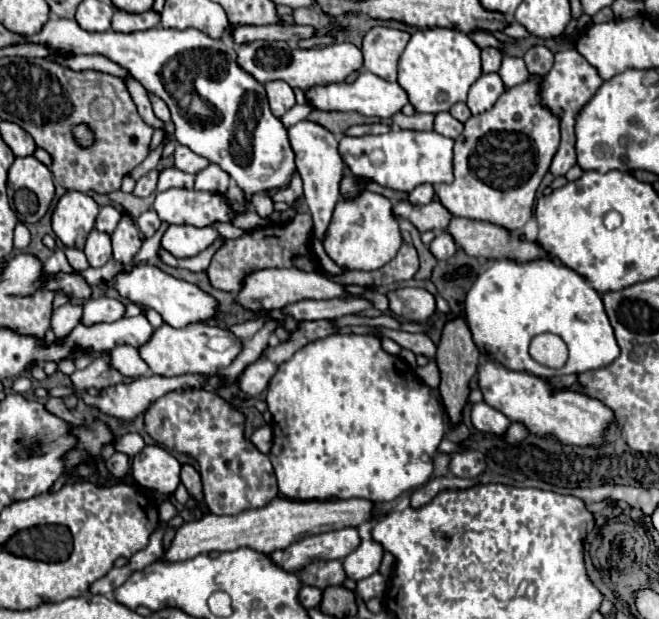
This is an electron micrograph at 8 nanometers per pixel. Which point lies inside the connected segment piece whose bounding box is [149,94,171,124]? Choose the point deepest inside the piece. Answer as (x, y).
(160, 108)

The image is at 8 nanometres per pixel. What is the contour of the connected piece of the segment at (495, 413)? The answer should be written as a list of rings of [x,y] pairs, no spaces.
[[[485,402],[473,404],[471,422],[473,422],[473,426],[475,426],[477,430],[487,432],[487,434],[497,434],[497,436],[505,434],[505,430],[507,430],[509,424],[511,424],[511,420],[509,420],[505,414],[501,414],[499,410],[491,408],[491,406],[485,404]]]

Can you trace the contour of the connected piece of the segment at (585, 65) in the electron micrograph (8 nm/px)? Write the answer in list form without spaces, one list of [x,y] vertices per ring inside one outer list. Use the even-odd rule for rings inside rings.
[[[575,48],[563,50],[555,54],[555,64],[551,72],[545,76],[541,84],[541,96],[543,104],[551,108],[557,116],[561,116],[561,146],[551,162],[551,172],[553,176],[565,176],[571,166],[575,166],[575,152],[573,152],[573,120],[577,116],[577,108],[597,92],[597,88],[603,84],[603,78],[599,76],[597,68],[593,68]]]

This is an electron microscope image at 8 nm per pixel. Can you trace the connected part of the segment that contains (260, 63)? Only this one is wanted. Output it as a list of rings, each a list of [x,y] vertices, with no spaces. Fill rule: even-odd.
[[[255,40],[249,44],[237,46],[237,64],[241,70],[251,74],[259,84],[271,82],[271,80],[283,80],[291,88],[313,88],[317,84],[331,84],[337,80],[345,80],[351,72],[363,68],[363,54],[357,46],[343,42],[343,44],[331,44],[325,48],[291,48],[287,42],[265,42]]]

